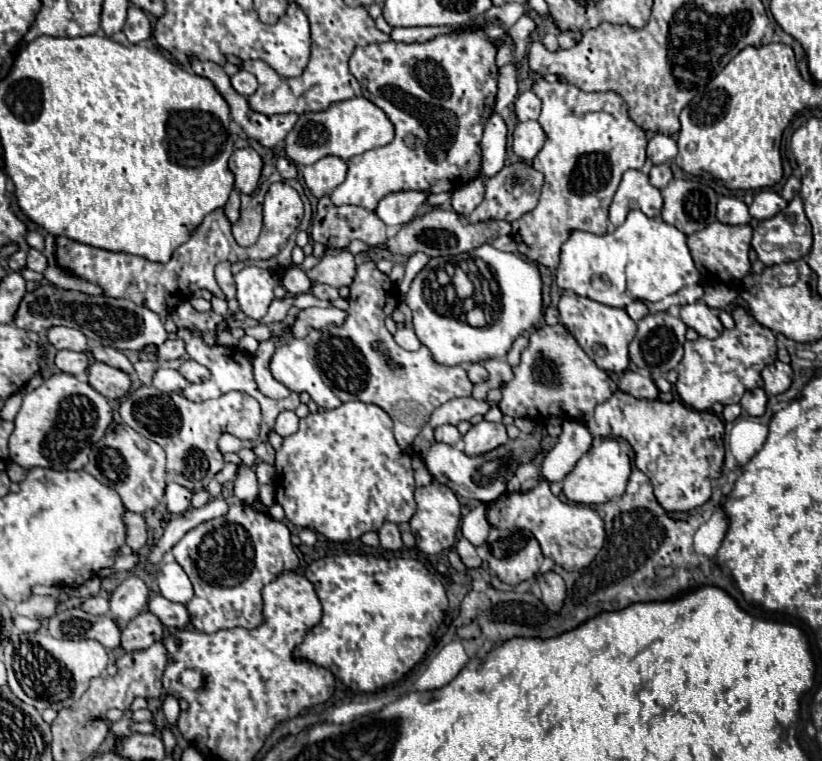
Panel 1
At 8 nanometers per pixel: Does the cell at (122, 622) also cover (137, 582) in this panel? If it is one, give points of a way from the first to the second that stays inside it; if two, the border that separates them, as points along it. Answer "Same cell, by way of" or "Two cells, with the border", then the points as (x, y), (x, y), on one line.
Same cell, by way of (129, 602)

